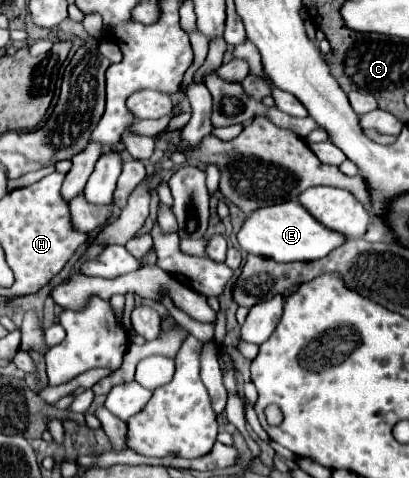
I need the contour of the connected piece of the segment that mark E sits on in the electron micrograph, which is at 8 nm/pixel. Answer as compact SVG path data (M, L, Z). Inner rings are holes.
M283 202L283 204L273 204L265 208L257 208L241 224L241 230L237 232L237 242L241 250L247 254L257 254L271 258L275 262L297 262L297 260L315 260L327 256L339 242L345 238L341 234L335 234L333 230L327 230L299 202Z

